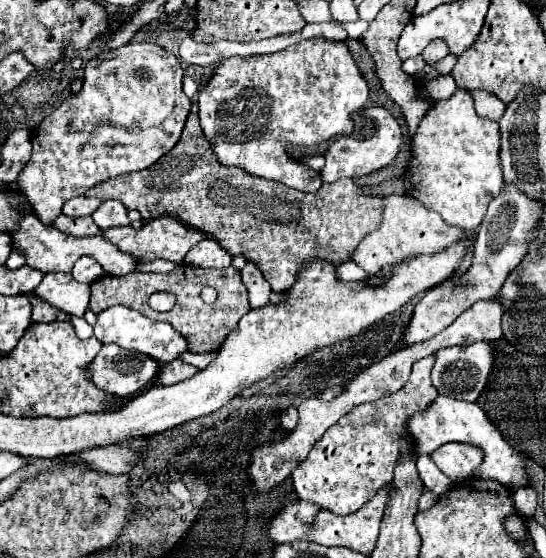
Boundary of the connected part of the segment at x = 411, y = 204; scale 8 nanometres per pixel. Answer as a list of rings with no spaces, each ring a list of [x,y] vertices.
[[[391,194],[383,198],[383,218],[377,230],[367,234],[359,242],[359,246],[351,252],[351,260],[357,266],[361,266],[367,274],[377,274],[381,268],[401,262],[407,256],[431,254],[435,250],[441,250],[443,246],[451,246],[461,236],[463,236],[463,230],[445,224],[437,212],[427,210],[417,198]]]

